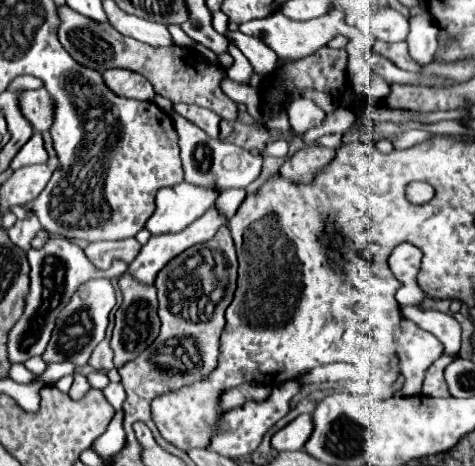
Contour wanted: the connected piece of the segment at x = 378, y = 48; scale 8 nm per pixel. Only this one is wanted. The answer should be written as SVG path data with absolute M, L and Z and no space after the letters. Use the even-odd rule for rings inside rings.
M376 42L374 44L374 52L384 56L386 60L394 62L398 68L406 70L406 72L420 72L420 66L410 58L408 54L408 46L406 42L400 42L400 44L388 44L388 42Z

